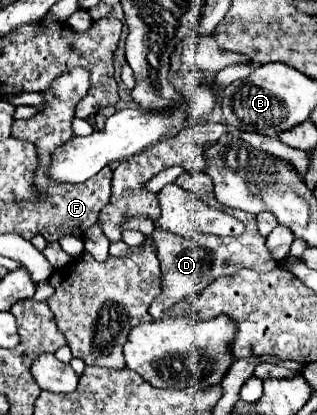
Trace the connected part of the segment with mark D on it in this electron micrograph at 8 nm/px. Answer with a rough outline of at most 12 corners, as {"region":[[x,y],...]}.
{"region":[[256,215],[240,237],[154,229],[162,293],[152,319],[242,267],[270,271]]}

